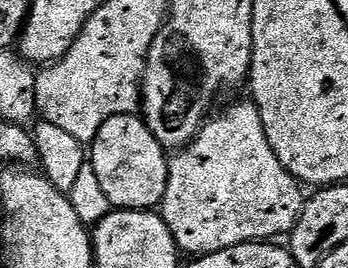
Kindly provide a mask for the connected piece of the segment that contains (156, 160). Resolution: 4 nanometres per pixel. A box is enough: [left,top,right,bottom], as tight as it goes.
[89,114,169,210]

